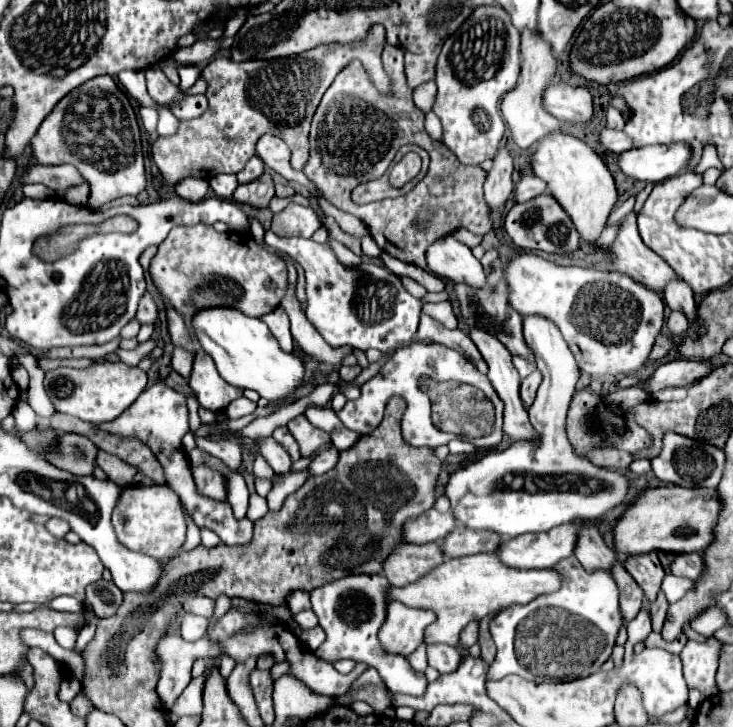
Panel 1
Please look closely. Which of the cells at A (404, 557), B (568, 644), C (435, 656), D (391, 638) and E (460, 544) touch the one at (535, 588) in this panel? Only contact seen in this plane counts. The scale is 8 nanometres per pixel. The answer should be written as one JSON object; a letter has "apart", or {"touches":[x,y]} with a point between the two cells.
{"A":{"touches":[419,578]},"B":{"touches":[539,594]},"C":{"touches":[442,643]},"D":{"touches":[418,608]},"E":{"touches":[470,554]}}

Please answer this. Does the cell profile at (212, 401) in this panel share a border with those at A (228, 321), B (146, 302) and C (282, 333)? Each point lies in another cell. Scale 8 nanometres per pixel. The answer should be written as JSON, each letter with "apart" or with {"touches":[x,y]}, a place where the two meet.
{"A":{"touches":[218,369]},"B":"apart","C":"apart"}

